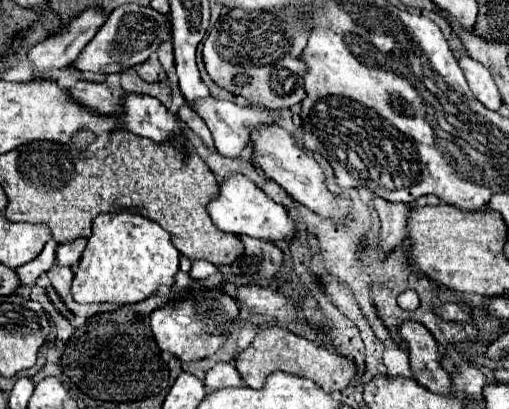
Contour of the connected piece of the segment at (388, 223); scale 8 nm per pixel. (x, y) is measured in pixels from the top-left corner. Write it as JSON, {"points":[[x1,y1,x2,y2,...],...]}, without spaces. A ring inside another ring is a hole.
{"points":[[375,196,373,206,381,218,381,256,385,256,407,236,407,214,411,204,395,204]]}

